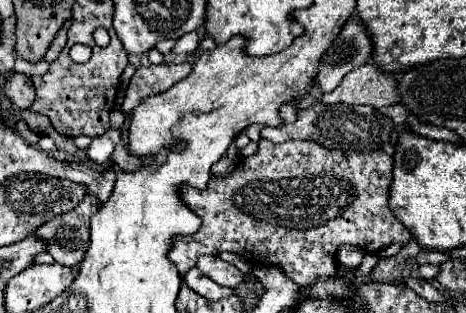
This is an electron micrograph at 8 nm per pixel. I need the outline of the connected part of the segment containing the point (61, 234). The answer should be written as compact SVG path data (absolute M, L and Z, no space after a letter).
M88 194L70 212L54 216L46 224L38 226L34 236L38 236L44 244L48 244L48 254L58 264L76 266L82 262L88 250L90 218L96 210L98 210L98 198Z

